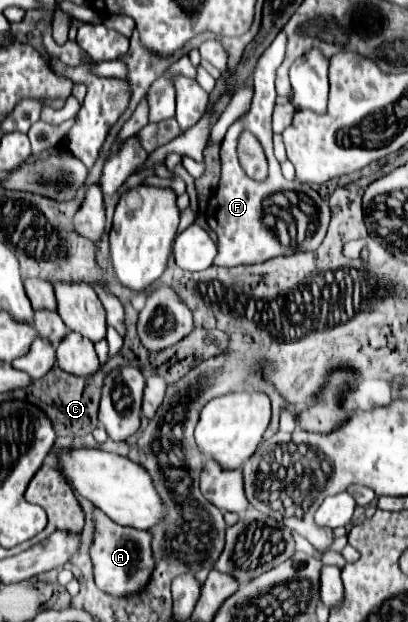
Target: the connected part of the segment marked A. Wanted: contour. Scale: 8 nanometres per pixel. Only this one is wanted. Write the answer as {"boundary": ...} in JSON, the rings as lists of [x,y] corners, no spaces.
{"boundary":[[[94,510],[92,520],[96,524],[96,530],[90,546],[90,560],[94,566],[94,582],[98,590],[110,596],[134,596],[138,592],[144,592],[150,584],[150,574],[154,572],[156,564],[150,532],[114,524],[100,510]]]}

